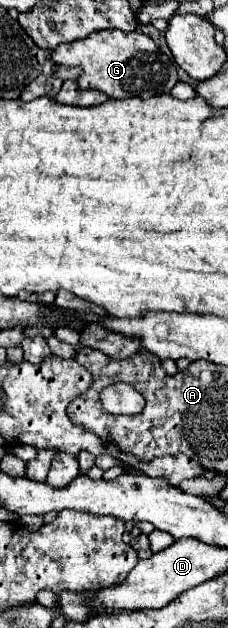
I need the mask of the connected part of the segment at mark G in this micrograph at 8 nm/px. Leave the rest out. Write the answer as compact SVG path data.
M121 29L95 31L89 37L79 39L75 43L59 45L57 49L53 49L51 59L53 59L53 63L63 65L63 67L81 67L83 75L79 77L79 89L97 89L97 91L109 95L111 99L127 99L127 97L149 99L149 97L155 97L161 93L169 93L173 89L173 85L177 83L177 71L175 71L171 57L161 53L159 47L155 45L155 41L141 31L131 31L131 33L125 33Z

